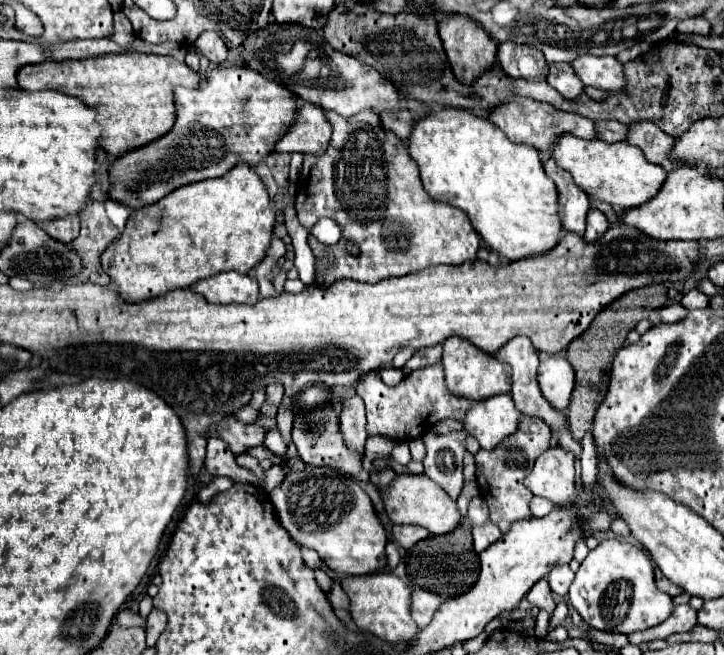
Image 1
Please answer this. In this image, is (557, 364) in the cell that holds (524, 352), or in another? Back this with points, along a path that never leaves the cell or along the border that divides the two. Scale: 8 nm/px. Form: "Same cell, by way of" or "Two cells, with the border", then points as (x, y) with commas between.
Two cells, with the border (542, 358), (537, 374), (541, 394), (543, 394), (547, 402), (553, 405), (555, 410), (564, 413)

